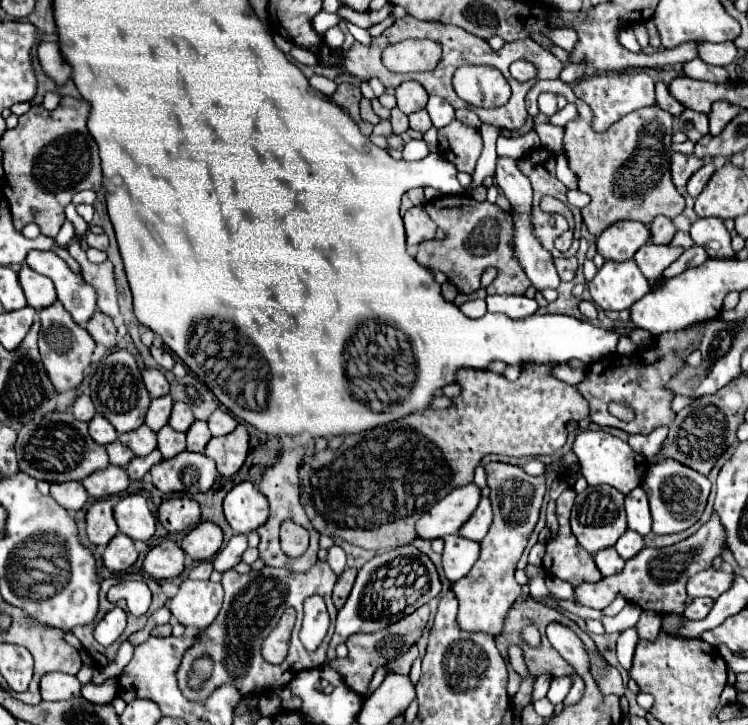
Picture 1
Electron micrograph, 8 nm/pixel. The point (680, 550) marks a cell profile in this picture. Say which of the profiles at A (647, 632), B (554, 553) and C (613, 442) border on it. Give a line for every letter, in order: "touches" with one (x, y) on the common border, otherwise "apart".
A: touches (651, 611)
B: touches (589, 582)
C: apart

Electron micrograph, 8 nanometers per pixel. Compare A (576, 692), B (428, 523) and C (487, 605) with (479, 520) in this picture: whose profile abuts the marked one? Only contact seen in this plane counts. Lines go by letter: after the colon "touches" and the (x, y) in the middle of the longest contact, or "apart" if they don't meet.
A: apart
B: touches (470, 516)
C: touches (492, 518)

